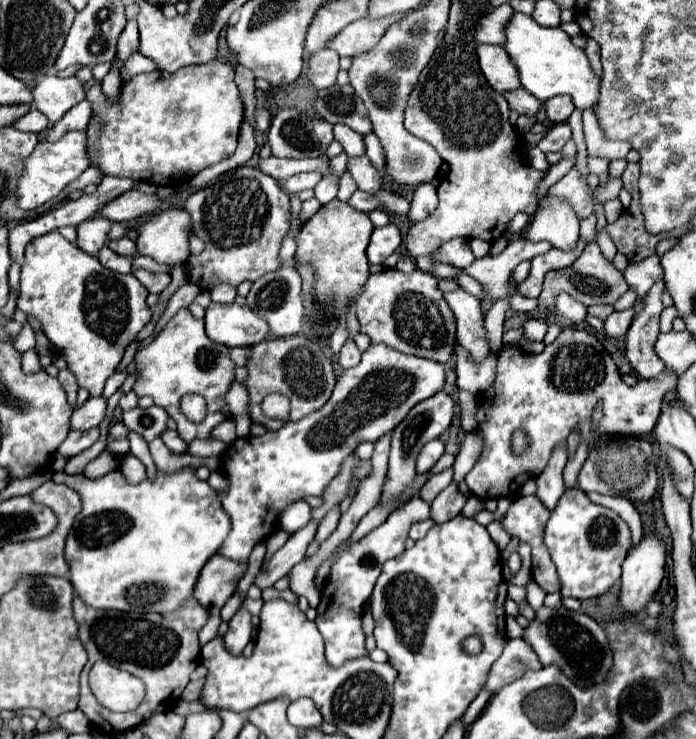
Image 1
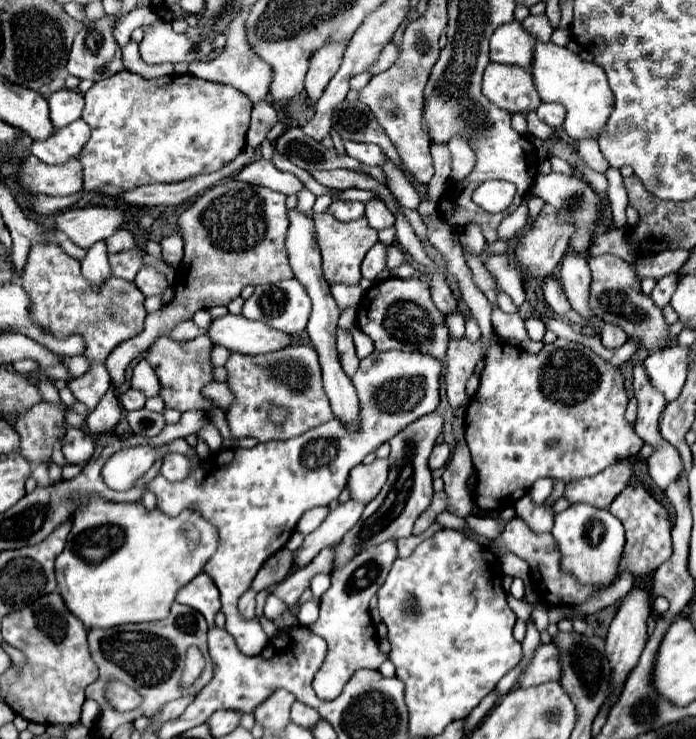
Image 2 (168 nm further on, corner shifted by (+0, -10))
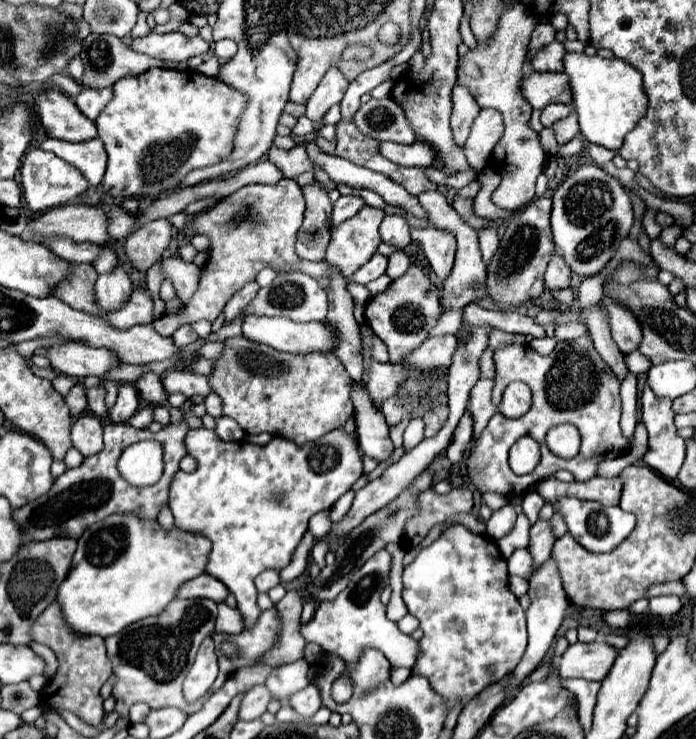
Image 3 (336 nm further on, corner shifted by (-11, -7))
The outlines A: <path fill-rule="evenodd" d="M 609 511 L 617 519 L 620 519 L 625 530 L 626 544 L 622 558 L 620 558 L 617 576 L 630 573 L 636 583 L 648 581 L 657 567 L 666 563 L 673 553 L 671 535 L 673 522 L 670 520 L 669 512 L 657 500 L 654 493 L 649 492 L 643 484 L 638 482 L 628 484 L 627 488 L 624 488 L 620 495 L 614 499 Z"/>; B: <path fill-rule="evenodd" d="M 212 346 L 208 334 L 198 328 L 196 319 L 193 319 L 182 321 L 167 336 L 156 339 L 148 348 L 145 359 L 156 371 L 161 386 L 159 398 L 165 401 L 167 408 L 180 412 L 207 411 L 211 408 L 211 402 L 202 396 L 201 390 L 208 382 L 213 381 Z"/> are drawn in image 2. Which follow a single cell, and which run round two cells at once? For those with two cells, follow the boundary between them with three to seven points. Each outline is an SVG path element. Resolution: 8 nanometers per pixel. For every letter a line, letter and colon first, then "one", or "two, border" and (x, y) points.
A: one
B: two, border (205, 333), (184, 341), (173, 340), (168, 334)

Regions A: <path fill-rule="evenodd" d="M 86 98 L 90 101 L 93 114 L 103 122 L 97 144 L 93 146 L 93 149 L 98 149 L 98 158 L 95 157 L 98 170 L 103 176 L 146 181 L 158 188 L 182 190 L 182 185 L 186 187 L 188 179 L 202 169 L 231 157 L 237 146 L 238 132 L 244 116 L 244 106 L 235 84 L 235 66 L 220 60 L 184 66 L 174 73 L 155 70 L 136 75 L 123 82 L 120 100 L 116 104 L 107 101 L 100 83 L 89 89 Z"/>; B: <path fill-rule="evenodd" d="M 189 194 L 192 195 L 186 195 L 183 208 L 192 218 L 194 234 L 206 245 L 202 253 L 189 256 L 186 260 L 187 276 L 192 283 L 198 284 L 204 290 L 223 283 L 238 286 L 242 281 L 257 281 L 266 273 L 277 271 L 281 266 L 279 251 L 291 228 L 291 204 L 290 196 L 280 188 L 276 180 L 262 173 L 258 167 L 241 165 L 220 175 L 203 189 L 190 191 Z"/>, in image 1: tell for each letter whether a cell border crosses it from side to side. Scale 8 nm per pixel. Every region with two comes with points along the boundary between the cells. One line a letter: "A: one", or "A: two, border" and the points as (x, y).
A: one
B: one

